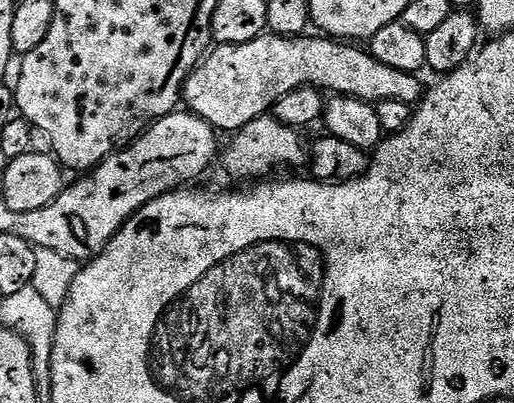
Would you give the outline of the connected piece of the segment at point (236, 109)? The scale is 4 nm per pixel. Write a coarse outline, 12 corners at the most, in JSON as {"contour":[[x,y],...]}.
{"contour":[[327,35],[216,45],[183,104],[217,131],[309,87],[415,106],[417,74]]}

